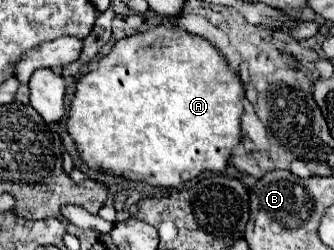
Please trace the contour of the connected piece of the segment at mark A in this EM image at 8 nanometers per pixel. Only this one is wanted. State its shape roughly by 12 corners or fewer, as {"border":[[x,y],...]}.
{"border":[[158,24],[78,80],[92,170],[176,188],[224,172],[244,84]]}

